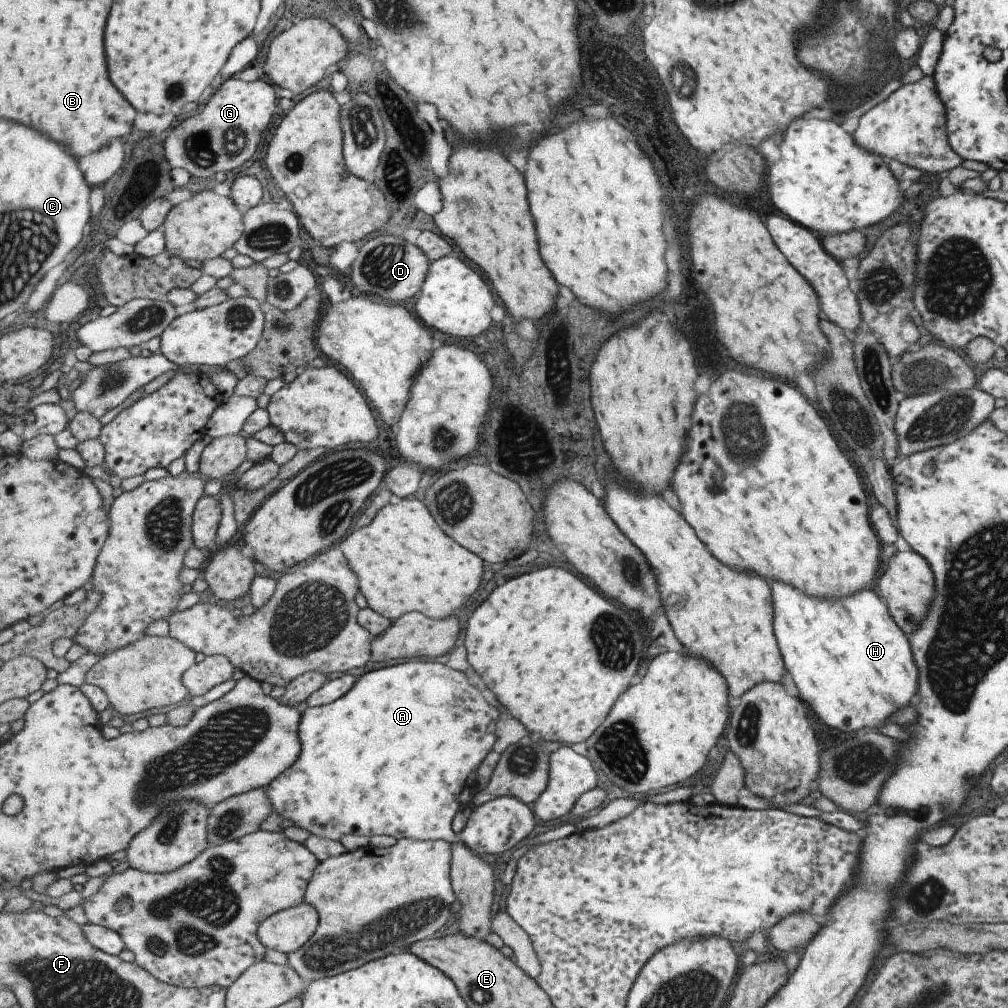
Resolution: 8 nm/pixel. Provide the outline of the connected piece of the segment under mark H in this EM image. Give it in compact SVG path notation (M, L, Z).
M769 581L770 595L773 605L772 631L776 638L776 643L783 661L785 670L789 672L795 688L797 688L798 698L805 704L807 708L819 718L819 722L823 722L829 728L835 728L839 732L855 732L855 730L869 729L877 730L877 726L881 728L889 716L893 712L897 712L899 708L905 708L909 704L909 700L913 698L913 694L917 692L917 670L915 664L911 660L911 651L908 637L899 627L891 620L887 607L875 593L875 589L862 589L858 593L854 593L848 597L830 597L829 599L818 599L817 597L808 597L805 593L799 592L796 588L779 583Z

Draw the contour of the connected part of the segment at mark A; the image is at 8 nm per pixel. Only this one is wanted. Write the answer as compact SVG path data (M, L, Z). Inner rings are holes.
M413 660L401 666L391 666L385 670L376 670L363 676L355 688L341 697L337 702L332 702L320 707L307 707L303 710L303 718L300 724L300 739L303 748L300 758L295 765L283 772L266 789L269 800L272 802L272 810L282 816L283 819L292 820L293 828L299 827L307 830L309 836L320 836L332 841L338 841L347 834L356 834L374 837L375 835L391 835L401 839L413 839L418 841L444 841L455 845L459 842L459 834L453 832L451 824L457 816L457 812L470 808L475 796L481 792L481 786L477 784L478 771L481 764L487 759L487 754L493 750L497 742L497 718L499 710L491 706L491 702L483 696L479 688L475 688L467 674L457 672L450 666L439 662L423 662Z

